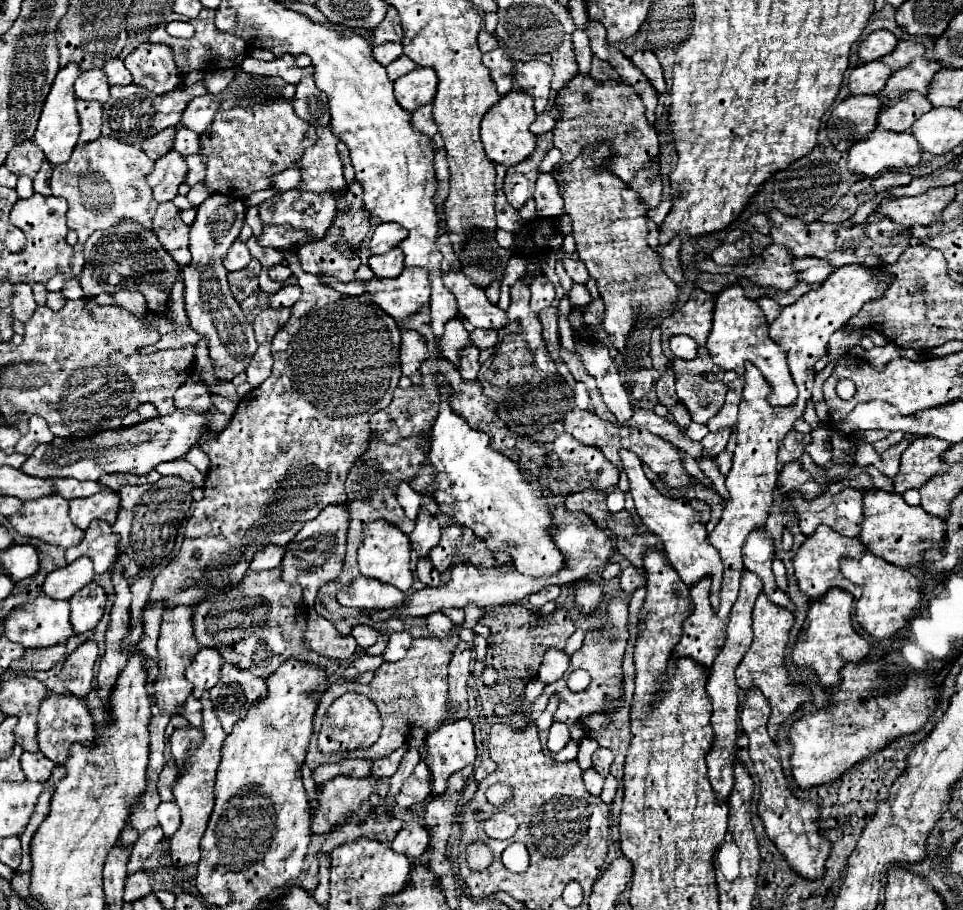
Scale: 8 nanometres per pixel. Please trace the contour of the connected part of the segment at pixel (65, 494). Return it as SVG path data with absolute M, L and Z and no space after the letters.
M50 480L50 482L56 484L58 494L66 500L86 498L86 496L92 496L92 494L106 490L106 486L100 482L80 482L80 480Z

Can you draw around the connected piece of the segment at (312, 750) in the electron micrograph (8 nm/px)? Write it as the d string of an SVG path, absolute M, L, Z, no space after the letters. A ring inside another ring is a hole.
M312 738L312 740L310 740L310 744L308 744L308 756L306 756L306 764L308 764L312 770L314 770L316 766L324 764L324 762L338 762L338 760L340 760L338 756L326 756L326 754L318 752L316 738Z

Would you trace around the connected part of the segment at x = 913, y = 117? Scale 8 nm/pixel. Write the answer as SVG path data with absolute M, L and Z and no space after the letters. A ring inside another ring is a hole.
M908 92L902 100L888 102L888 106L882 108L878 116L878 128L892 132L906 132L928 110L932 110L932 104L926 100L926 96Z

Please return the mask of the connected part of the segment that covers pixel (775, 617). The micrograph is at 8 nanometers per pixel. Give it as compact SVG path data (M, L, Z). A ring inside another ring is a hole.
M762 592L754 606L754 624L752 624L754 642L736 668L736 682L738 682L740 690L746 692L752 688L758 688L764 694L764 698L768 700L768 704L772 708L772 716L768 720L768 732L770 732L772 740L776 740L774 736L776 736L780 724L790 714L794 714L804 702L812 702L810 688L804 684L792 684L792 680L786 672L786 652L784 650L786 650L786 644L790 638L792 624L794 624L794 616L788 610L772 604L768 600L768 596Z

